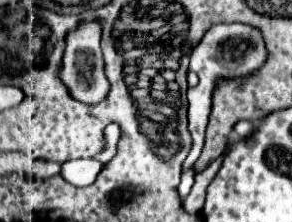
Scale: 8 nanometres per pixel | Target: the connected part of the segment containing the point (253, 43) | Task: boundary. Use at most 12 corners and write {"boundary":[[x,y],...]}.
{"boundary":[[217,23],[191,53],[199,85],[187,91],[193,149],[201,155],[219,81],[249,77],[269,51],[259,29]]}

